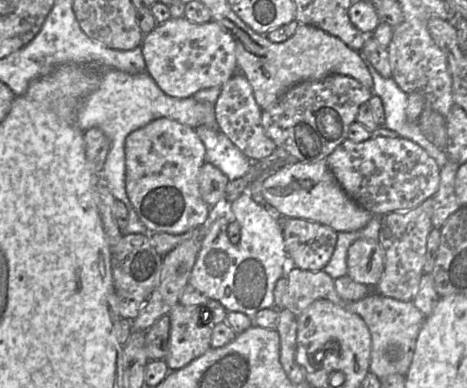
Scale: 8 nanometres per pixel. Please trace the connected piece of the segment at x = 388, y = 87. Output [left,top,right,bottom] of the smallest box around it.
[357,50,448,169]

